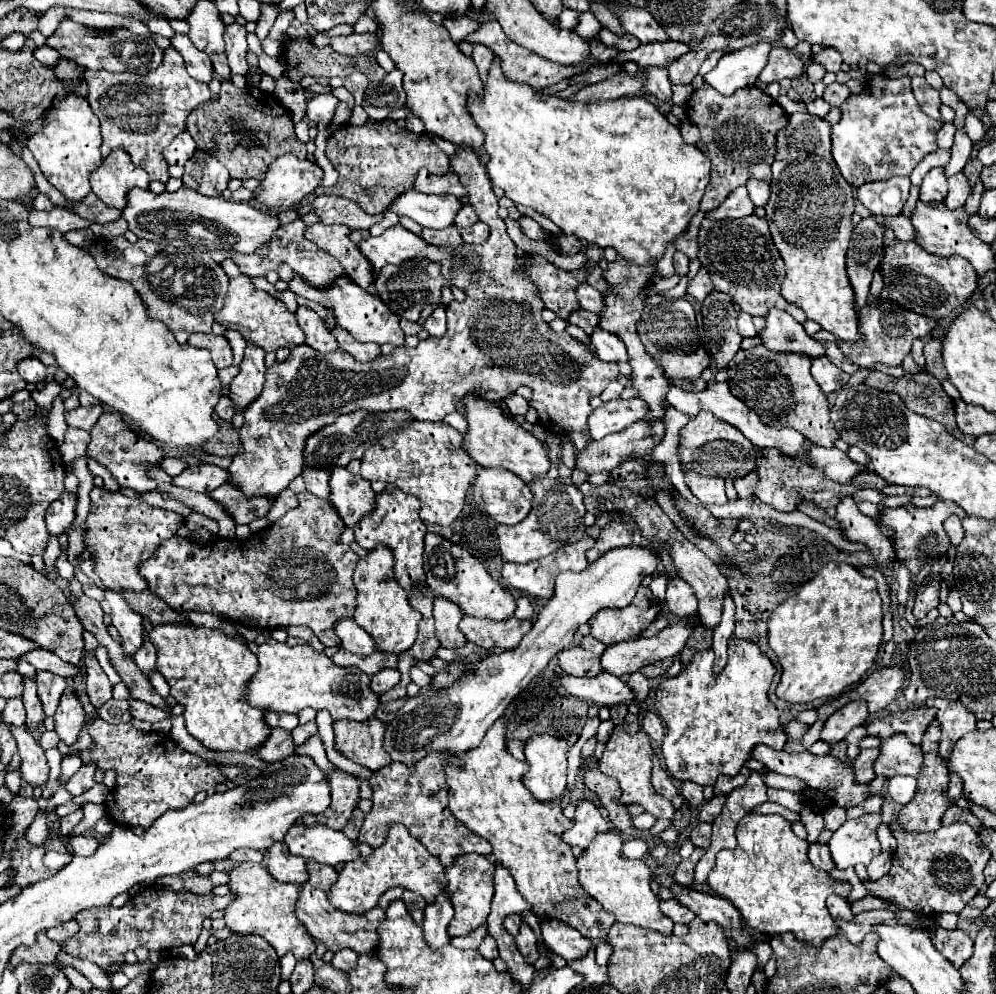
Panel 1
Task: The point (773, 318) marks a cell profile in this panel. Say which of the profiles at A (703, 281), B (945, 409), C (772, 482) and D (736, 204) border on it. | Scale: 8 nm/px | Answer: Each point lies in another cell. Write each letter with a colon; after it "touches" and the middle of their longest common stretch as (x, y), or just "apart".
A: apart
B: apart
C: apart
D: apart

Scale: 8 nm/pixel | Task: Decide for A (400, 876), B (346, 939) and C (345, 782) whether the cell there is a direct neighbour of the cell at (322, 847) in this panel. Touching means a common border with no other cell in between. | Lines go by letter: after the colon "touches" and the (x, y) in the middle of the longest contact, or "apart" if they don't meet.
A: touches (352, 860)
B: touches (321, 863)
C: touches (322, 825)

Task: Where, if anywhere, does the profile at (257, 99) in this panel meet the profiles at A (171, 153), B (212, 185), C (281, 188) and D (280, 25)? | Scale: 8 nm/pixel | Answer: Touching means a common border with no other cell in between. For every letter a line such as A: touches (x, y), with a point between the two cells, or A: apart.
A: touches (193, 138)
B: touches (216, 159)
C: touches (278, 157)
D: apart

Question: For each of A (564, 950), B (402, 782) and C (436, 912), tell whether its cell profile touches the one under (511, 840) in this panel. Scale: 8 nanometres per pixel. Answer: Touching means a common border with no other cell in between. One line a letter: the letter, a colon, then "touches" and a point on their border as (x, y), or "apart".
A: touches (572, 927)
B: touches (456, 817)
C: apart

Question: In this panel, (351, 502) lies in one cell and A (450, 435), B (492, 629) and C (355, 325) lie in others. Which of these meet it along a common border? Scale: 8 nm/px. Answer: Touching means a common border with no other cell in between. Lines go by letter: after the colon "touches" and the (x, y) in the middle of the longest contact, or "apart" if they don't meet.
A: touches (369, 484)
B: apart
C: apart

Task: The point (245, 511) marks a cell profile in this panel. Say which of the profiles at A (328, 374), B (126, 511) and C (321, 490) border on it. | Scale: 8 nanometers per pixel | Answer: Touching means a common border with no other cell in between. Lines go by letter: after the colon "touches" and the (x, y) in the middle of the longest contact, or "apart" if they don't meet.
A: touches (250, 494)
B: apart
C: apart

